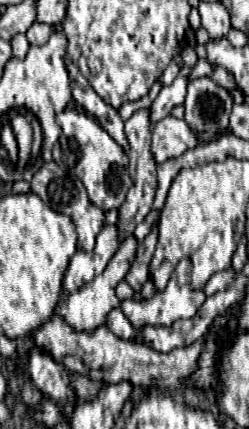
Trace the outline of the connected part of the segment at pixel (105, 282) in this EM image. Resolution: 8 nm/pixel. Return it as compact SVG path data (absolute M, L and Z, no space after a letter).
M130 235L126 237L122 243L120 243L120 249L116 251L116 255L110 259L108 267L104 269L102 275L94 277L90 283L86 283L84 287L72 291L72 293L64 293L62 297L62 303L58 305L56 313L74 329L74 331L86 331L86 333L92 333L96 327L104 325L106 319L108 319L108 313L114 309L120 307L120 299L116 297L116 285L126 277L126 273L130 271L130 257L134 257L136 253L136 239Z

